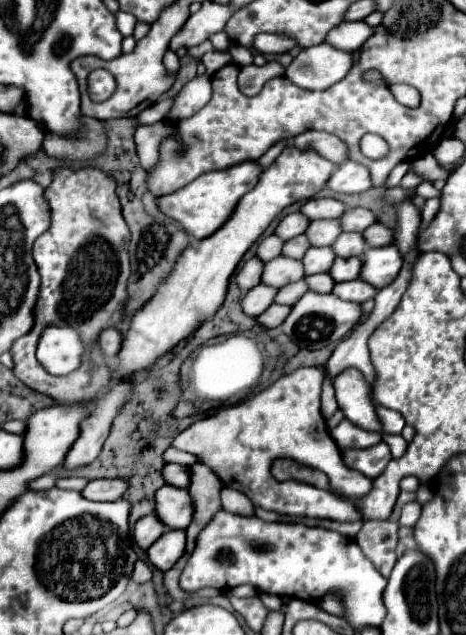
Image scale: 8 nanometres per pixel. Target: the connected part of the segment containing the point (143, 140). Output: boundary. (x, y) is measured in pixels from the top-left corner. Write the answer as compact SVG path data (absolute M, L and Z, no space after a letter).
M158 121L154 125L140 125L134 133L136 153L144 169L150 169L158 161L158 145L166 135L174 133L176 123Z

